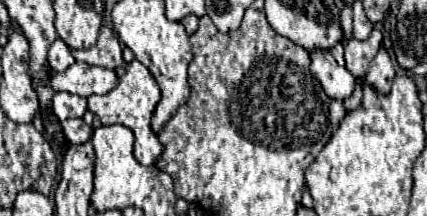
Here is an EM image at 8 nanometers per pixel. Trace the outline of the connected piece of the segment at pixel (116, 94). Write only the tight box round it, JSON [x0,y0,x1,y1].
[88,61,162,165]

